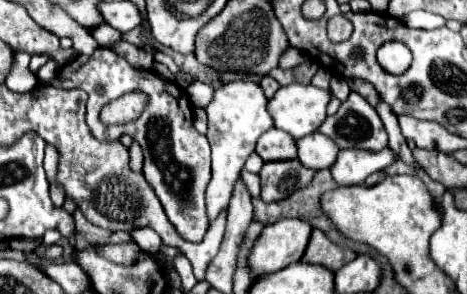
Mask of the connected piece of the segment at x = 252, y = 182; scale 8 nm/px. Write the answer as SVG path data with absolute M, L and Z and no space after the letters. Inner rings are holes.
M243 172L241 178L243 178L243 184L247 186L251 198L257 198L259 196L259 190L261 190L259 188L259 176L257 174L249 174L249 172Z

